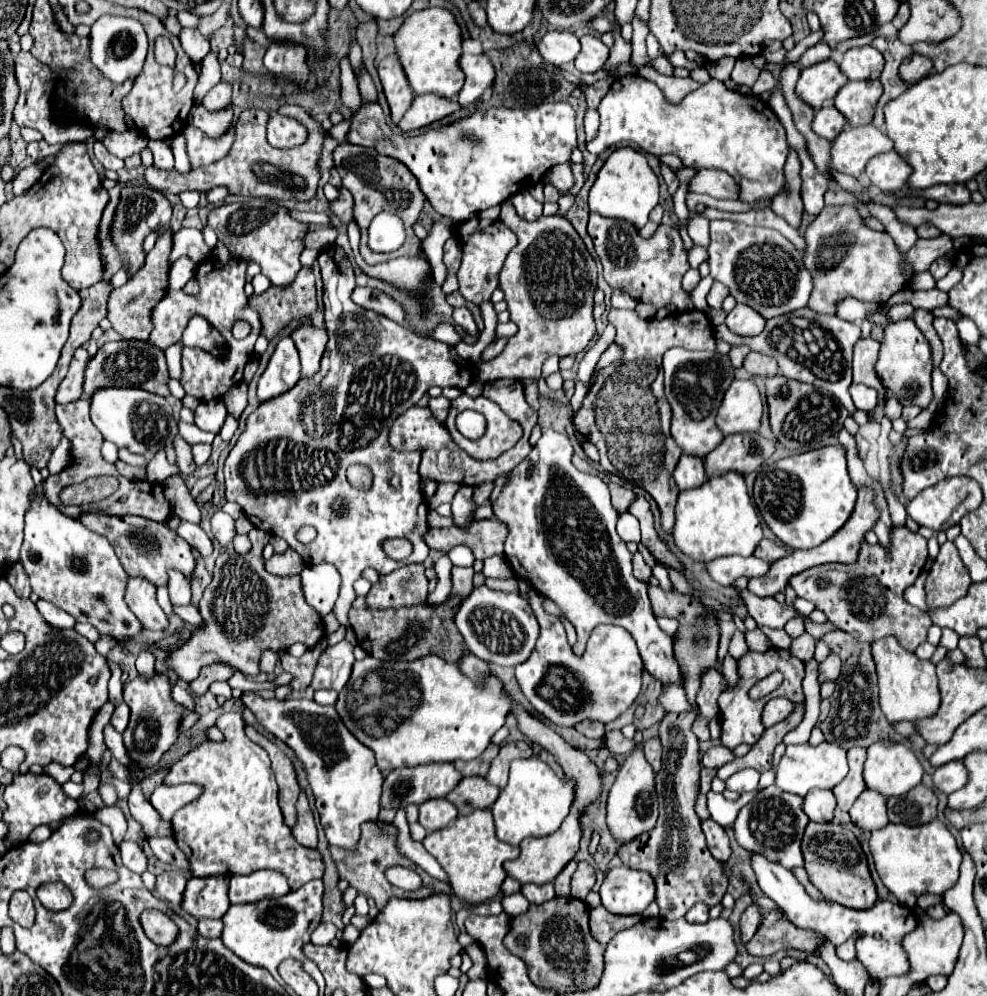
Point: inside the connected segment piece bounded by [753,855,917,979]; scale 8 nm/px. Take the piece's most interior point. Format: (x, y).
(880, 930)

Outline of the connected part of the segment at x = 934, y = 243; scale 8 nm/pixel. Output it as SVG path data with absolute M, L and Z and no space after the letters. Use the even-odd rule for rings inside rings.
M942 234L935 239L919 239L915 243L915 247L905 255L905 259L911 263L913 271L919 273L919 271L927 271L929 265L937 259L946 255L952 250L954 250L954 245L952 245L952 239L946 234Z

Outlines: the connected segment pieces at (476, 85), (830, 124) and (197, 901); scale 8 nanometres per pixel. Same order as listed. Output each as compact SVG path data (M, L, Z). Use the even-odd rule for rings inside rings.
M461 55L459 65L461 71L465 73L465 85L459 91L457 101L461 107L469 107L493 83L495 69L487 55Z
M821 107L819 111L815 111L813 131L817 131L819 137L831 141L841 133L843 127L845 127L845 117L835 107Z
M227 875L189 879L183 891L181 909L195 919L221 919L231 905L227 899L227 889Z

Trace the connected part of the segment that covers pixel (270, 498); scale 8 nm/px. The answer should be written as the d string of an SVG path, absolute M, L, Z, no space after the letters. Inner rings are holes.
M331 245L319 255L321 275L323 275L323 303L325 303L325 325L329 331L327 351L321 359L321 371L313 375L313 379L301 379L293 391L277 399L269 399L269 403L261 403L247 419L247 427L237 439L225 461L225 495L227 501L235 501L245 511L247 519L257 527L267 531L269 535L277 535L295 549L307 565L331 563L337 567L341 575L339 599L335 603L335 613L341 625L349 627L347 611L355 599L353 583L361 577L361 571L373 567L379 575L395 571L407 563L423 563L429 555L429 547L425 543L427 525L427 503L421 495L421 477L417 473L421 455L417 453L397 453L389 447L389 429L397 415L415 405L429 387L457 387L465 391L471 381L471 365L457 357L455 347L445 343L433 343L413 331L357 307L351 301L351 291L357 286L354 267L349 263L345 251L339 245ZM353 463L363 463L373 473L373 487L369 493L357 491L347 483L345 471ZM285 501L347 501L345 515L335 515L331 511L331 503L315 503L317 511L311 513L311 503L285 503ZM303 525L313 525L317 529L315 541L303 545L297 541L297 529ZM387 537L405 537L413 545L413 553L405 561L391 561L381 551L381 541Z

